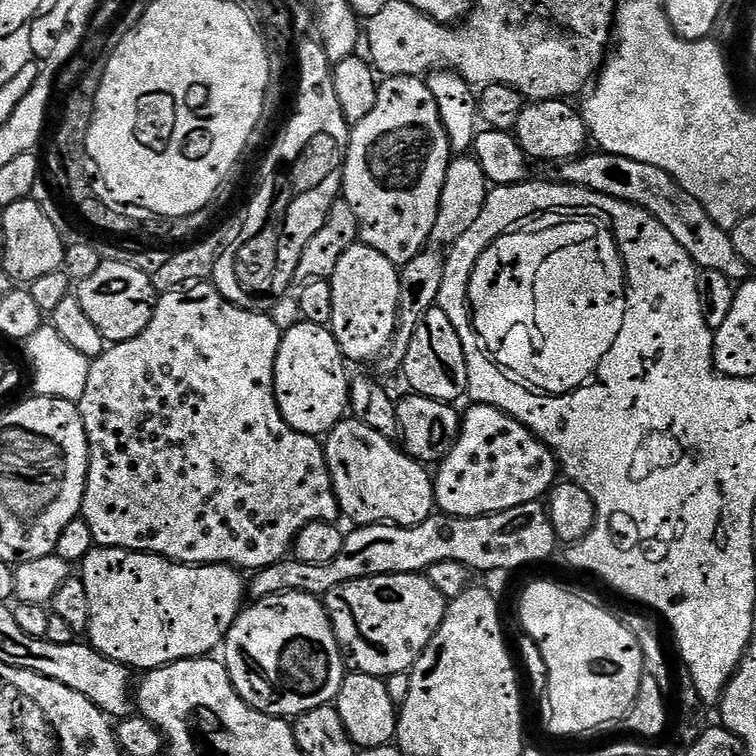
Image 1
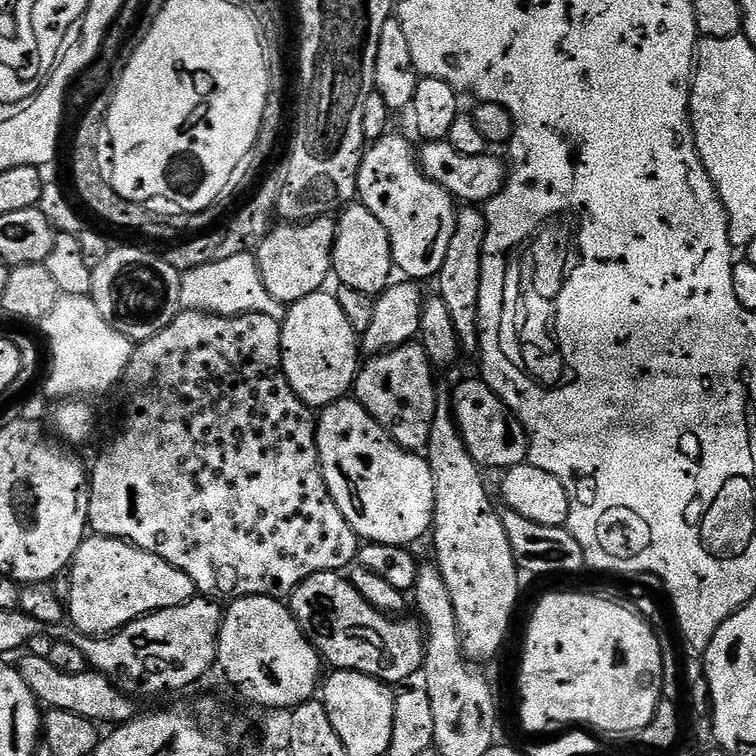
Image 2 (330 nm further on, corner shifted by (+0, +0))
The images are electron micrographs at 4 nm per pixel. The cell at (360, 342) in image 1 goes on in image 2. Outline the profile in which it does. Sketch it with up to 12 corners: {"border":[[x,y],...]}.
{"border":[[364,204],[339,213],[332,272],[371,297],[393,279],[386,226]]}

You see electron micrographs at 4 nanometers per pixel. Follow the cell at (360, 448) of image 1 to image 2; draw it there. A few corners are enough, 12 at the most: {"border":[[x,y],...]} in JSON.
{"border":[[354,398],[319,413],[328,492],[361,541],[429,535],[434,478]]}

